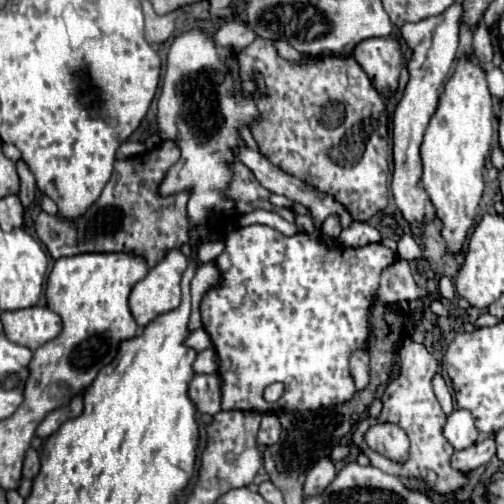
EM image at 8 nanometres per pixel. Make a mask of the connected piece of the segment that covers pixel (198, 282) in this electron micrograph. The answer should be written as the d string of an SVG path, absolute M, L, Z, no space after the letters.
M212 260L206 264L198 264L198 270L192 278L192 316L188 326L190 332L202 328L200 300L204 298L204 292L208 292L208 288L216 288L216 284L220 284L220 268L216 266L216 262Z

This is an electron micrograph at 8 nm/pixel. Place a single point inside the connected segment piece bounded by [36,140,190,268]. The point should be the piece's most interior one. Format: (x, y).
(130, 216)

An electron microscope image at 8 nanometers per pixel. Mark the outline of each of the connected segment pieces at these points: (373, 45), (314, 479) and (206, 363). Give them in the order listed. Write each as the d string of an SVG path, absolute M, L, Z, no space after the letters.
M372 38L362 40L352 56L364 68L368 78L372 80L374 88L380 94L392 96L398 88L398 76L402 68L402 54L400 44L394 38Z
M330 458L318 460L306 474L306 482L304 482L304 496L314 496L320 494L336 476L334 470L334 462Z
M212 348L204 350L198 354L198 358L194 360L194 372L196 374L214 374L216 368L218 368L218 362L216 362L216 352Z

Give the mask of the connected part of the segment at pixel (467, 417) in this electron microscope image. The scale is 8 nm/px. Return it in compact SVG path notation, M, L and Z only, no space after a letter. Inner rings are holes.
M456 408L446 418L442 434L456 450L464 450L464 448L472 446L476 442L476 438L478 438L478 430L474 426L472 414L468 410L462 410L462 408Z

